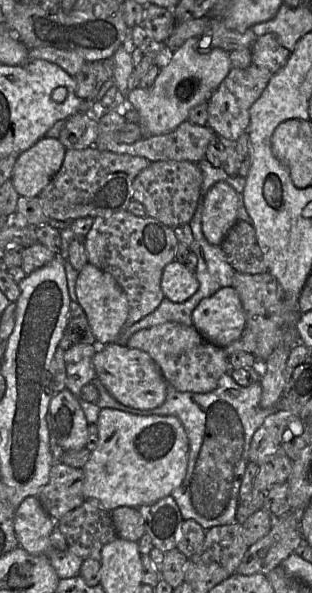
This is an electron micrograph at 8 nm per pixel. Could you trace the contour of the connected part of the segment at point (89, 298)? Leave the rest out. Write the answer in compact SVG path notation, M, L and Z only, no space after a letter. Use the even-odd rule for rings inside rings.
M87 263L78 272L75 291L77 302L87 316L96 343L100 346L113 343L125 328L129 313L129 302L124 290L109 273Z

